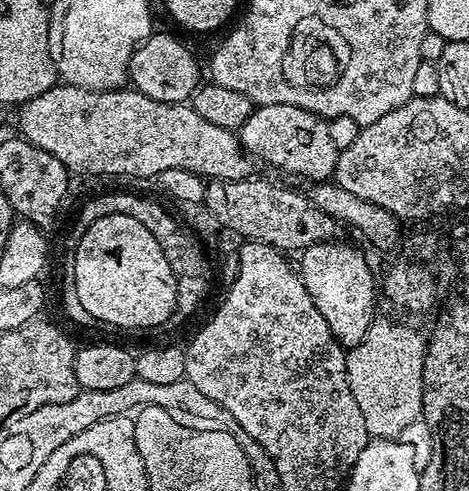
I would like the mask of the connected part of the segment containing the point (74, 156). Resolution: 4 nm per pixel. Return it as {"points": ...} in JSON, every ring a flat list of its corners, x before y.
{"points":[[57,83,50,90,38,94,38,98,30,98,19,105,19,135,34,146,54,154,54,158,58,158,72,174,154,178,162,174,162,170,190,170,209,181,249,179,251,172,248,171,252,168,248,161,250,156,233,129,202,118,202,114,193,110,191,103,158,102,135,90,120,91,95,92,73,84]]}

